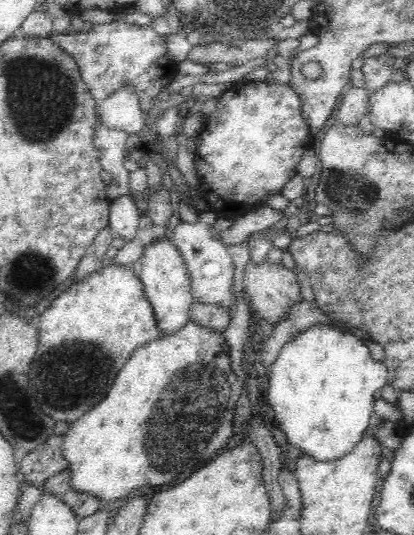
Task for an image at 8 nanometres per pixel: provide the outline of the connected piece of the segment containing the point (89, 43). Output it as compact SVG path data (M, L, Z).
M113 20L110 23L95 24L86 32L85 28L80 32L52 32L47 38L51 38L75 58L81 79L97 103L107 99L121 84L129 82L137 90L140 109L147 116L158 101L160 91L176 75L177 63L172 63L165 55L165 36L159 35L148 25L139 26Z

